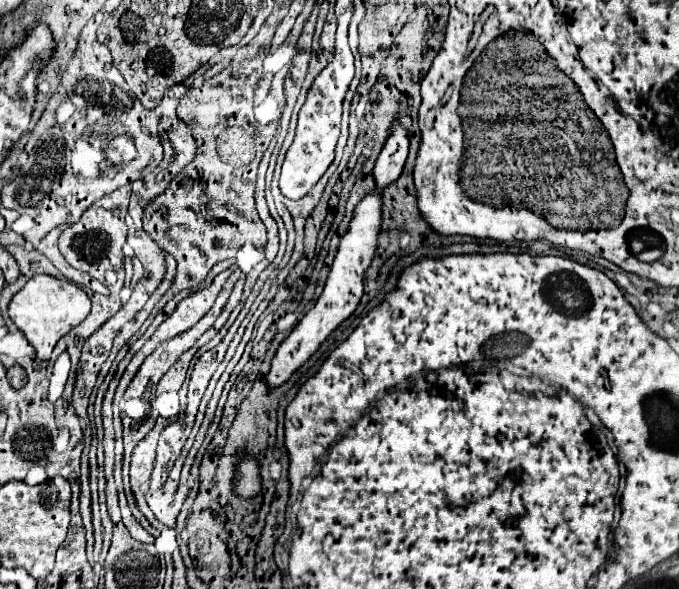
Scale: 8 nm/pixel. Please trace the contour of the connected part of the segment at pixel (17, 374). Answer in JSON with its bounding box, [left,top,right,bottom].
[8,365,26,389]

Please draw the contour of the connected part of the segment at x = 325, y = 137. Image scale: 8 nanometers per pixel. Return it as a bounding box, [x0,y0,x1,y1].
[280,13,354,199]

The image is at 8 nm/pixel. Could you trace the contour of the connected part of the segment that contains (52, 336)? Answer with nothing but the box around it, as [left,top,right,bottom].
[8,275,90,359]

